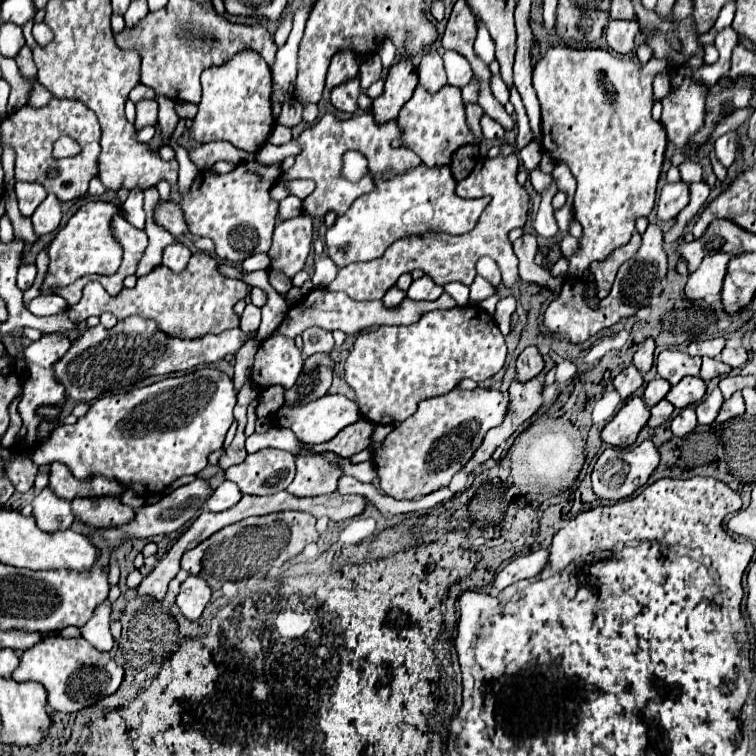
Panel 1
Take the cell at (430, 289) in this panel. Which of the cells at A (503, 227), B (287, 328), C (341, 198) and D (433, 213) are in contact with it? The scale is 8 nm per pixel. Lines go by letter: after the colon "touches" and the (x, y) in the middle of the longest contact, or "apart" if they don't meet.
A: touches (433, 280)
B: touches (424, 300)
C: apart
D: apart

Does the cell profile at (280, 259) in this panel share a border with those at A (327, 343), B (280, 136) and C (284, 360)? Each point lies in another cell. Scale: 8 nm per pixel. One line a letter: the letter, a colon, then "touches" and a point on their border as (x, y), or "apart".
A: apart
B: apart
C: apart

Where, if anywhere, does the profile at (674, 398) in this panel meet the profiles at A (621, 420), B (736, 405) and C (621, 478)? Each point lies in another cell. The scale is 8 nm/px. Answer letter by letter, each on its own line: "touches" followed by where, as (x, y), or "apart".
A: apart
B: apart
C: apart

